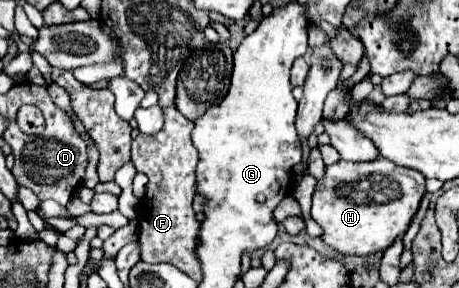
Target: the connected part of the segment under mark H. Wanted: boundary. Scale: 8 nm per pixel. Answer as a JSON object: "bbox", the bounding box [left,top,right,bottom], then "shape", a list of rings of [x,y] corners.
{"bbox":[312,157,426,255],"shape":[[[384,157],[366,163],[338,161],[326,167],[324,179],[316,185],[312,219],[324,229],[322,239],[334,251],[342,255],[372,255],[386,251],[406,233],[424,193],[426,179],[420,171],[398,167]]]}

